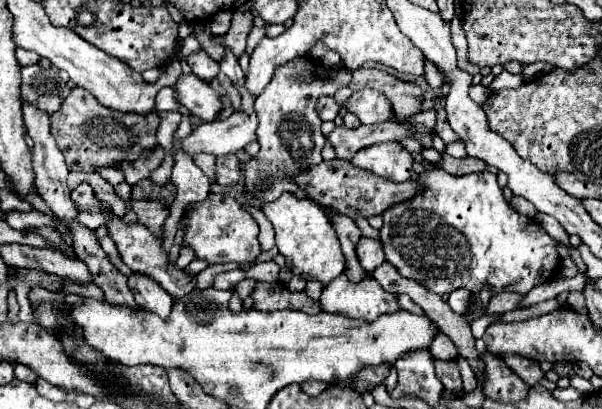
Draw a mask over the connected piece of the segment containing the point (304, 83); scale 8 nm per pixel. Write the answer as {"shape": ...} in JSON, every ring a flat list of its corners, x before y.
{"shape":[[298,57,292,63,286,63,276,69,274,79,264,87,256,99,258,113,258,143,260,151,252,157,242,171,244,195,258,203,276,201,282,193,292,193,296,197,308,197,302,187,294,183,296,175,306,173,312,165,322,163,322,147,326,137,320,131,320,117,316,111,316,101,322,95,334,95,340,87,350,83,350,71,328,69,318,65,308,57]]}

